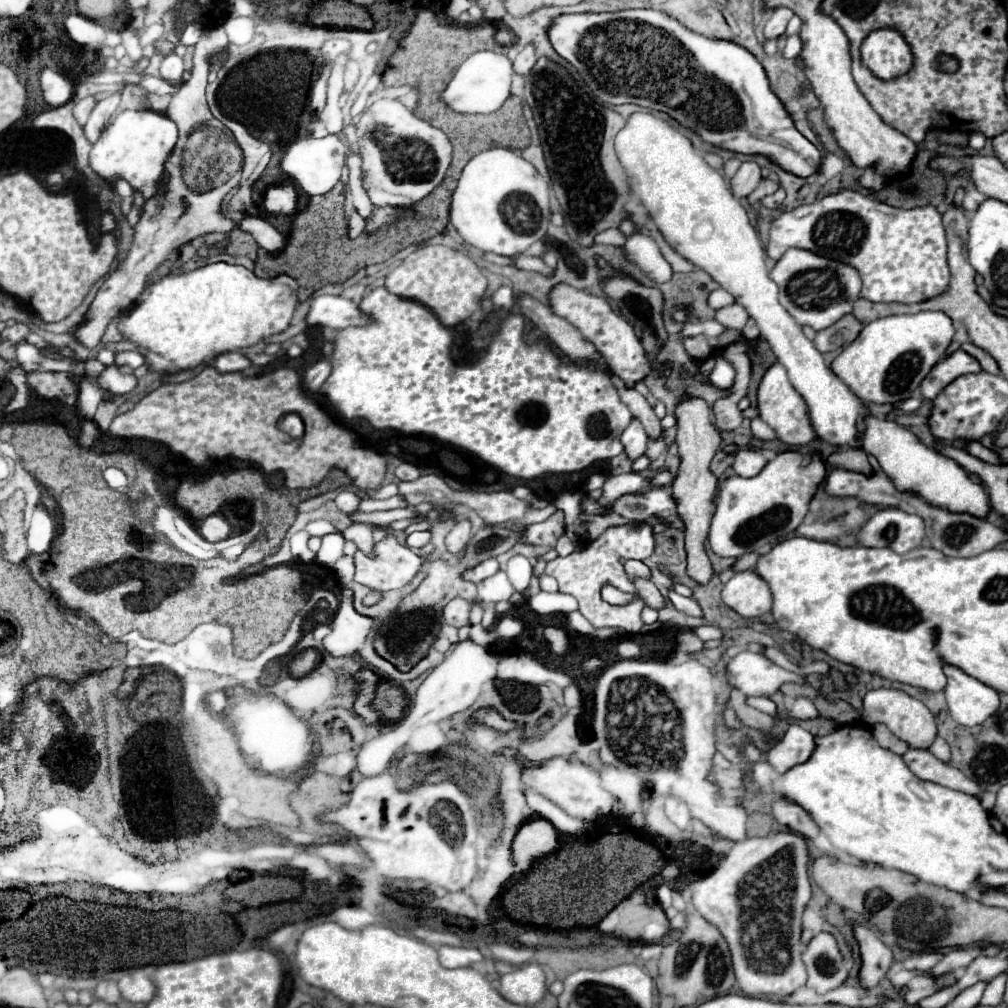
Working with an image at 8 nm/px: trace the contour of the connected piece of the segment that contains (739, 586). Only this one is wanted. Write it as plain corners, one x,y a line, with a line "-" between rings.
736,572
722,588
722,600
744,618
758,618
772,610
772,592
768,582
756,572

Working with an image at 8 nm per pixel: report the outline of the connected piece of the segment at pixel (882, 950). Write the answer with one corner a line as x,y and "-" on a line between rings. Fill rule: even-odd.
852,922
854,938
860,946
860,958
862,968
858,972
862,988
870,990
878,986
878,982
886,976
890,964
892,964
892,950
878,938
874,928
862,922

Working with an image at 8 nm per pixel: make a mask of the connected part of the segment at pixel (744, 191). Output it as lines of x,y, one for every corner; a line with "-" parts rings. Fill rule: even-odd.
742,162
736,176
730,180
730,188
738,198
742,198
748,196
760,184
760,180
762,180
760,166
756,162

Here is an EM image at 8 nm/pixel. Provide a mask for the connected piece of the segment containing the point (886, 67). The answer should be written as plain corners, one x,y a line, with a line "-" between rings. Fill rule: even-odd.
876,30
862,42
862,62
882,80
906,74
912,68
912,52
900,32

